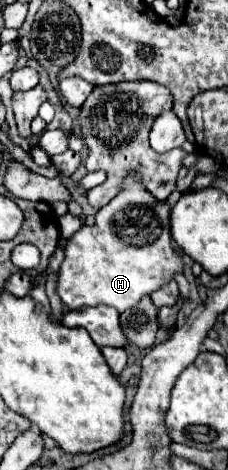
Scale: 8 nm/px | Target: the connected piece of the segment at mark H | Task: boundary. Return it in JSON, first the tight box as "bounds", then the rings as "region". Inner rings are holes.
{"bounds":[56,177,184,313],"region":[[[128,177],[124,181],[122,193],[118,193],[108,205],[104,205],[98,211],[96,223],[92,227],[84,225],[80,231],[76,231],[64,249],[64,261],[58,271],[58,283],[56,293],[60,295],[64,303],[64,311],[74,311],[82,307],[94,307],[94,305],[108,305],[124,313],[126,309],[138,305],[142,295],[150,295],[156,287],[166,285],[170,279],[174,279],[176,271],[182,271],[184,263],[182,257],[172,247],[170,237],[170,207],[180,199],[180,191],[176,189],[168,201],[156,201],[142,185],[136,181],[136,177]]]}

